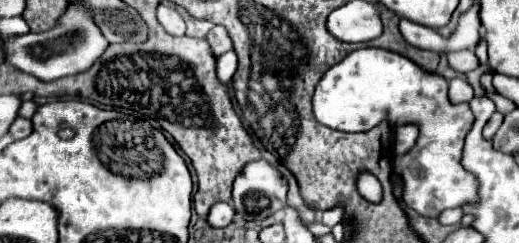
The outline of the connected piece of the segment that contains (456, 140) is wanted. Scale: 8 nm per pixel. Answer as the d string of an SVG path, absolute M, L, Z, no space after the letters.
M358 48L350 52L344 60L334 64L326 70L322 80L316 84L316 92L312 98L312 110L320 124L326 124L328 128L342 130L342 132L366 132L374 126L378 126L382 120L388 120L392 126L402 124L414 124L420 130L418 142L410 152L400 156L398 162L394 162L394 172L404 182L403 201L409 207L428 218L436 218L446 208L458 208L464 202L476 200L478 182L472 180L472 176L460 166L462 158L462 146L464 138L472 128L474 114L468 106L468 102L452 104L448 98L448 80L438 72L422 72L418 64L412 60L394 54L390 50L382 48Z

